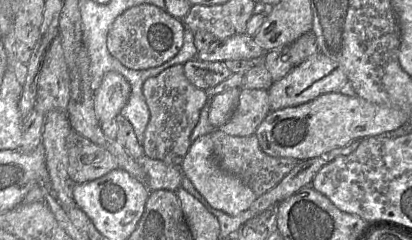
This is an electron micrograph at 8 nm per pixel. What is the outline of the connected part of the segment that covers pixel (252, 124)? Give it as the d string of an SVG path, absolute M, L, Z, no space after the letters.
M240 88L239 103L233 116L218 129L232 136L255 135L270 111L268 90Z

